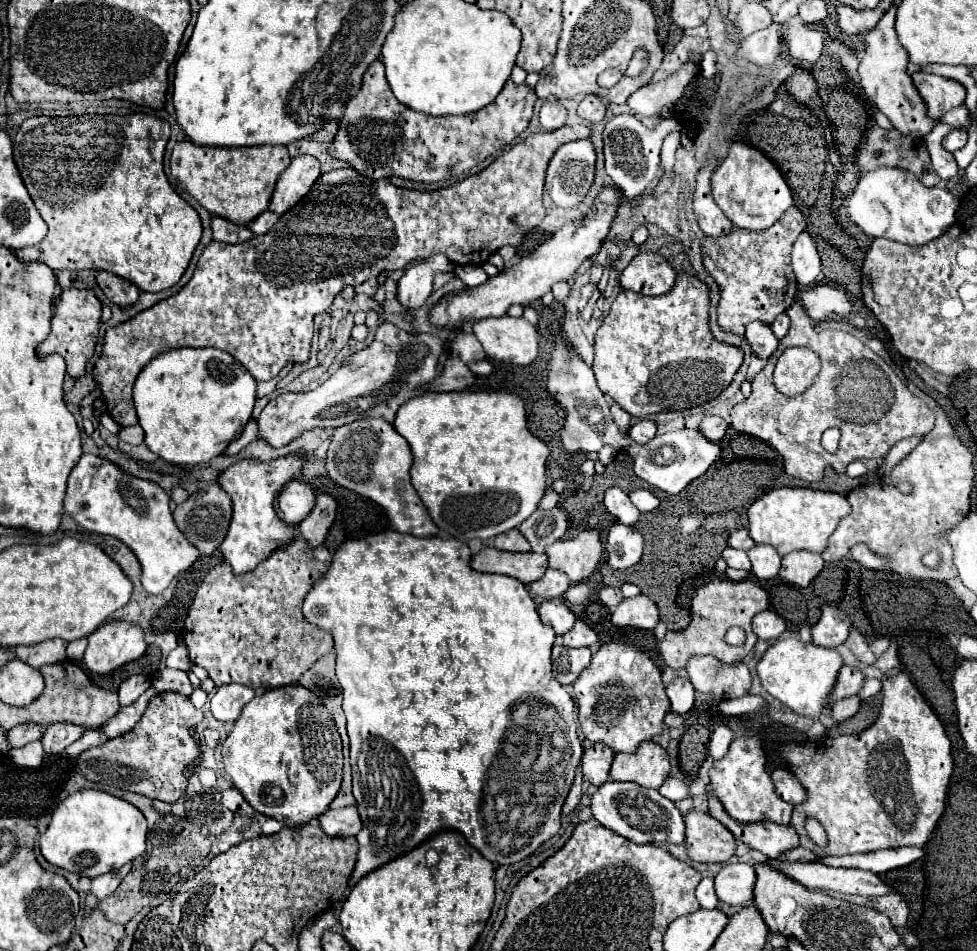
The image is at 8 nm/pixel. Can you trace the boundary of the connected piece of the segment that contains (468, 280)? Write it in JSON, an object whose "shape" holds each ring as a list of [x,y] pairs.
{"shape":[[[456,265],[454,273],[456,273],[466,285],[470,285],[470,287],[478,287],[478,285],[482,285],[482,283],[488,279],[488,275],[484,273],[482,265]]]}

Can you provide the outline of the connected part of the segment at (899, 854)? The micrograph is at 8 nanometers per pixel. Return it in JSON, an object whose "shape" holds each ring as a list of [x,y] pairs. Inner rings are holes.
{"shape":[[[898,847],[888,851],[876,851],[866,855],[844,855],[844,857],[820,857],[818,861],[832,867],[856,867],[872,873],[888,873],[920,859],[924,853],[916,847]]]}

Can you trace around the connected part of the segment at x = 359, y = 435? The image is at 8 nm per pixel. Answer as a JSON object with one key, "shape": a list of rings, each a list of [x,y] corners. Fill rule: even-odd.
{"shape":[[[360,419],[334,429],[332,443],[328,447],[326,469],[336,485],[380,505],[392,529],[400,533],[412,533],[416,537],[432,537],[438,535],[438,527],[430,519],[426,505],[420,501],[410,483],[412,461],[414,455],[408,441],[390,423],[384,423],[382,419]]]}

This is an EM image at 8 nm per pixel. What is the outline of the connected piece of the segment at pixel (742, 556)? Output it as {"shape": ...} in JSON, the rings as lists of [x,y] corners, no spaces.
{"shape":[[[726,547],[726,549],[722,551],[722,557],[726,559],[728,567],[750,571],[750,561],[748,561],[748,555],[746,555],[746,551],[740,551],[740,549],[732,549],[732,547]]]}

